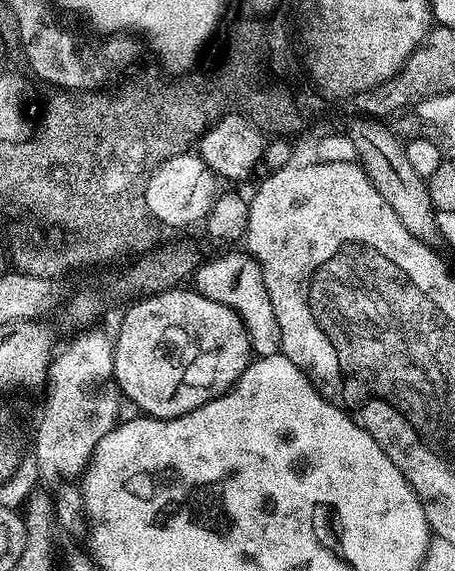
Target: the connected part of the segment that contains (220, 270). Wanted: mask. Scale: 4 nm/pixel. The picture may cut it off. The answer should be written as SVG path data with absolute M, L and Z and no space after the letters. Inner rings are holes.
M246 252L223 254L220 258L211 258L207 263L196 265L193 271L193 288L217 304L225 304L241 316L251 341L251 349L260 358L280 353L281 328L277 328L277 316L273 316L273 304L265 288L265 280L257 260Z

